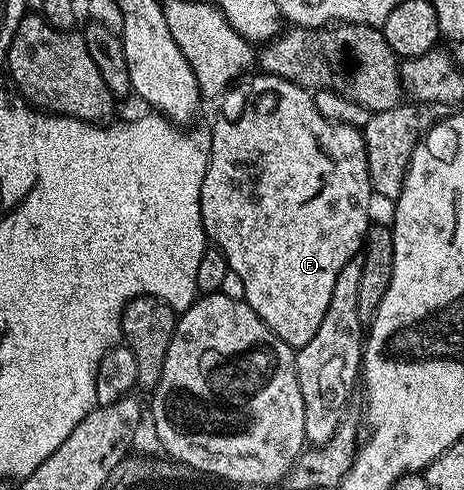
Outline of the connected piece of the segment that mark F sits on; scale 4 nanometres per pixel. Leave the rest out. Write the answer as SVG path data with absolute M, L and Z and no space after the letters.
M257 75L257 78L249 85L249 102L246 103L245 110L234 121L217 121L211 125L209 162L207 175L203 178L201 195L201 218L205 236L216 248L223 251L229 264L229 271L243 279L244 301L252 307L255 315L259 315L259 319L263 319L263 323L267 323L270 331L279 335L283 343L293 346L294 350L303 348L311 339L311 335L319 331L319 323L323 323L327 303L331 303L331 291L335 287L335 279L339 279L339 271L343 271L343 267L347 267L347 263L362 252L365 235L369 232L371 224L369 204L372 201L375 201L375 194L367 167L364 132L350 125L331 123L323 119L323 115L319 115L319 107L315 107L312 92L306 86L297 84L296 81Z

